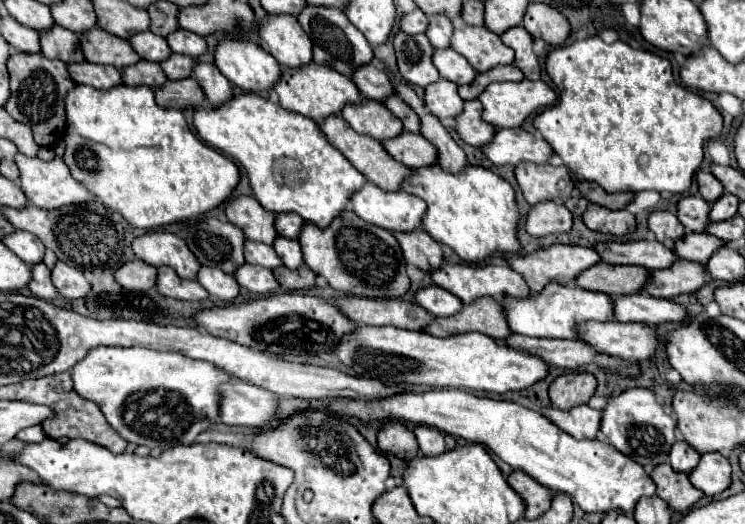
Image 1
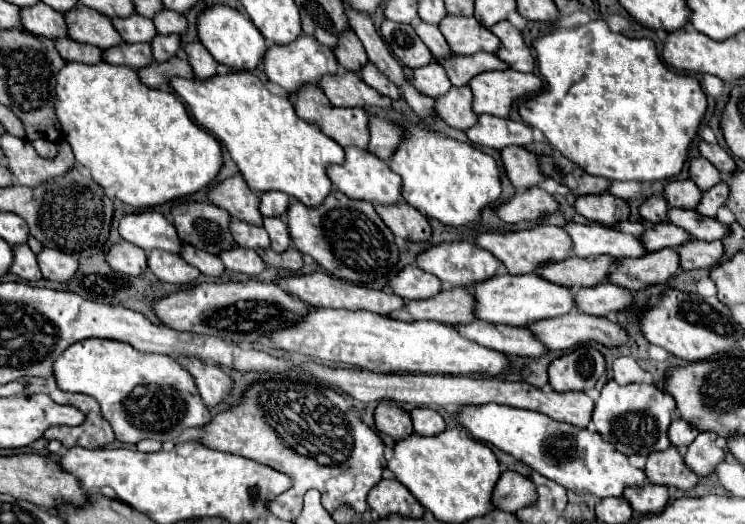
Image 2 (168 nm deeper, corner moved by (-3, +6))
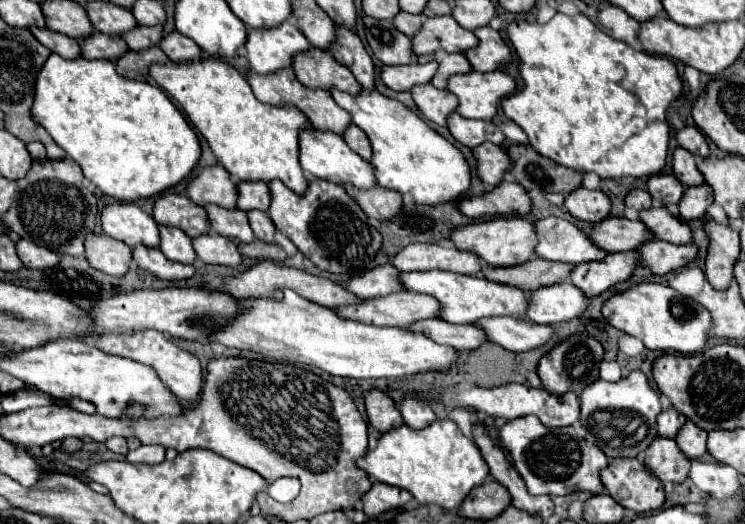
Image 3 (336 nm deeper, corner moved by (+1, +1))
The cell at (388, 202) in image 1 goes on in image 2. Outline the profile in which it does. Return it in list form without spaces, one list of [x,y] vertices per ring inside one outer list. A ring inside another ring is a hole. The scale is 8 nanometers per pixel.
[[[347,146],[345,148],[345,162],[343,164],[333,164],[327,170],[329,180],[337,190],[341,190],[345,196],[355,198],[355,200],[365,200],[371,204],[397,204],[403,202],[401,198],[401,178],[389,170],[389,164],[379,160],[377,156],[357,148],[357,146]]]

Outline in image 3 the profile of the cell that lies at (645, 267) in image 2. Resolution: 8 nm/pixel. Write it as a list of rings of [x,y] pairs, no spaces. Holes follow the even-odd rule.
[[[637,251],[609,253],[603,261],[579,263],[571,273],[571,283],[589,297],[595,297],[609,291],[609,287],[629,281],[639,267],[641,255]]]

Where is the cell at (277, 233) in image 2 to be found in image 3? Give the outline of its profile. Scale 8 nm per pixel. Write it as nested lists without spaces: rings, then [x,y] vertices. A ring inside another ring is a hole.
[[[249,211],[249,225],[255,233],[257,239],[265,241],[265,243],[275,243],[275,225],[273,221],[263,213],[263,211]]]

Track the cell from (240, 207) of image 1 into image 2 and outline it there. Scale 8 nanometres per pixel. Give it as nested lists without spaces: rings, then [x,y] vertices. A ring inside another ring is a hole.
[[[241,174],[225,178],[223,182],[209,188],[209,200],[215,206],[227,210],[231,218],[251,222],[255,226],[263,224],[263,216],[259,212],[259,196],[249,190]]]

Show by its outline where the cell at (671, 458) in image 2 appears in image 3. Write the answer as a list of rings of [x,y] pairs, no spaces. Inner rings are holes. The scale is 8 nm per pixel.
[[[657,437],[655,443],[651,443],[649,451],[645,451],[643,459],[647,471],[657,477],[659,481],[671,481],[671,483],[683,483],[689,477],[691,461],[681,455],[677,443],[671,439]]]

